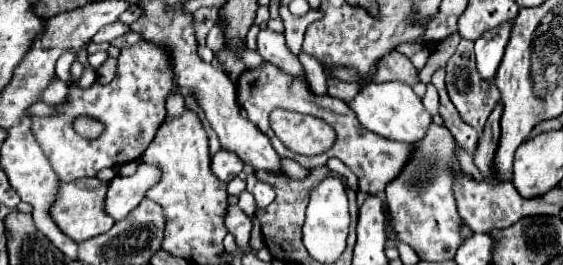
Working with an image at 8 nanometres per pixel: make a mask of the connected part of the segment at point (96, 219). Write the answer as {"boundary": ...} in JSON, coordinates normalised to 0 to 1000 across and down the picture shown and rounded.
{"boundary":[[[174,672],[107,687],[99,755],[89,777],[89,823],[99,838],[99,853],[110,868],[110,883],[117,883],[131,913],[149,913],[149,906],[160,906],[174,883],[185,883],[202,853],[202,830],[195,830],[195,815],[188,815],[181,800],[185,732],[188,732],[188,694],[178,687]]]}

